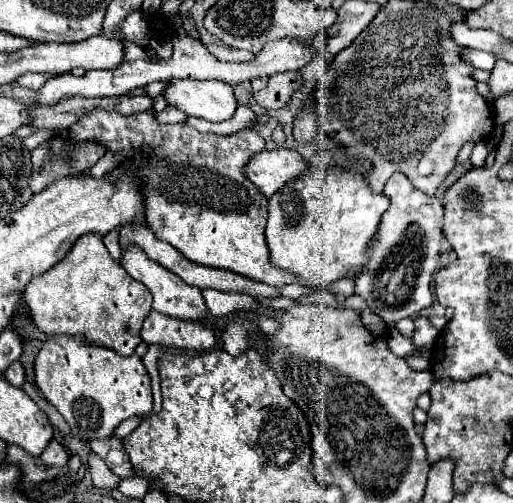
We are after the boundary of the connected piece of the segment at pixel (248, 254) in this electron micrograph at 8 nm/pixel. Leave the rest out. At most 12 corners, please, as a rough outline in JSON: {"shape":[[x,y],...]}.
{"shape":[[96,109],[70,137],[152,147],[148,227],[192,263],[274,287],[268,199],[242,175],[256,131]]}

